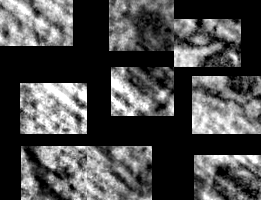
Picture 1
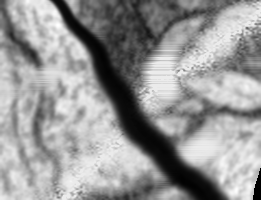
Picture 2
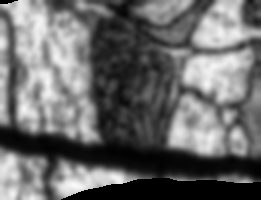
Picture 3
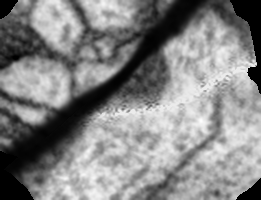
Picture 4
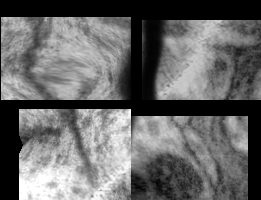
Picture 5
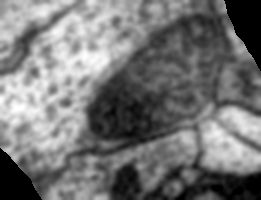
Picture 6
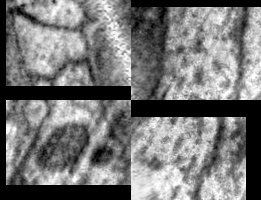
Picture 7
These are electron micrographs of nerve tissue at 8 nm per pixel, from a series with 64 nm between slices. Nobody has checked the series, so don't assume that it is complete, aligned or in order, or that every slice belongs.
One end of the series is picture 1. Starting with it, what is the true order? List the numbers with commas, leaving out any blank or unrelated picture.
1, 5, 3, 7, 6, 4, 2

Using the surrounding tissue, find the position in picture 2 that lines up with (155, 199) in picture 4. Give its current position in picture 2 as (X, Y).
(31, 48)

